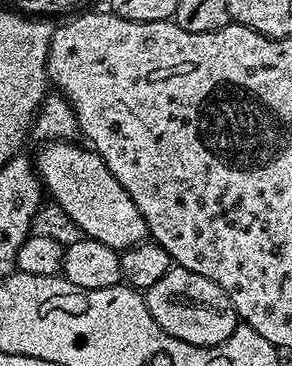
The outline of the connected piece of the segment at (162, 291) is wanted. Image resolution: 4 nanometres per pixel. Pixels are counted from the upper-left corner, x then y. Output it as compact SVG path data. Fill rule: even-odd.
M172 266L162 281L154 281L154 285L147 288L146 298L150 317L154 317L154 321L166 329L166 333L190 345L213 347L224 344L238 326L236 310L234 305L230 305L230 297L226 297L226 293L222 293L214 281L198 273L190 273L190 269L185 267Z

